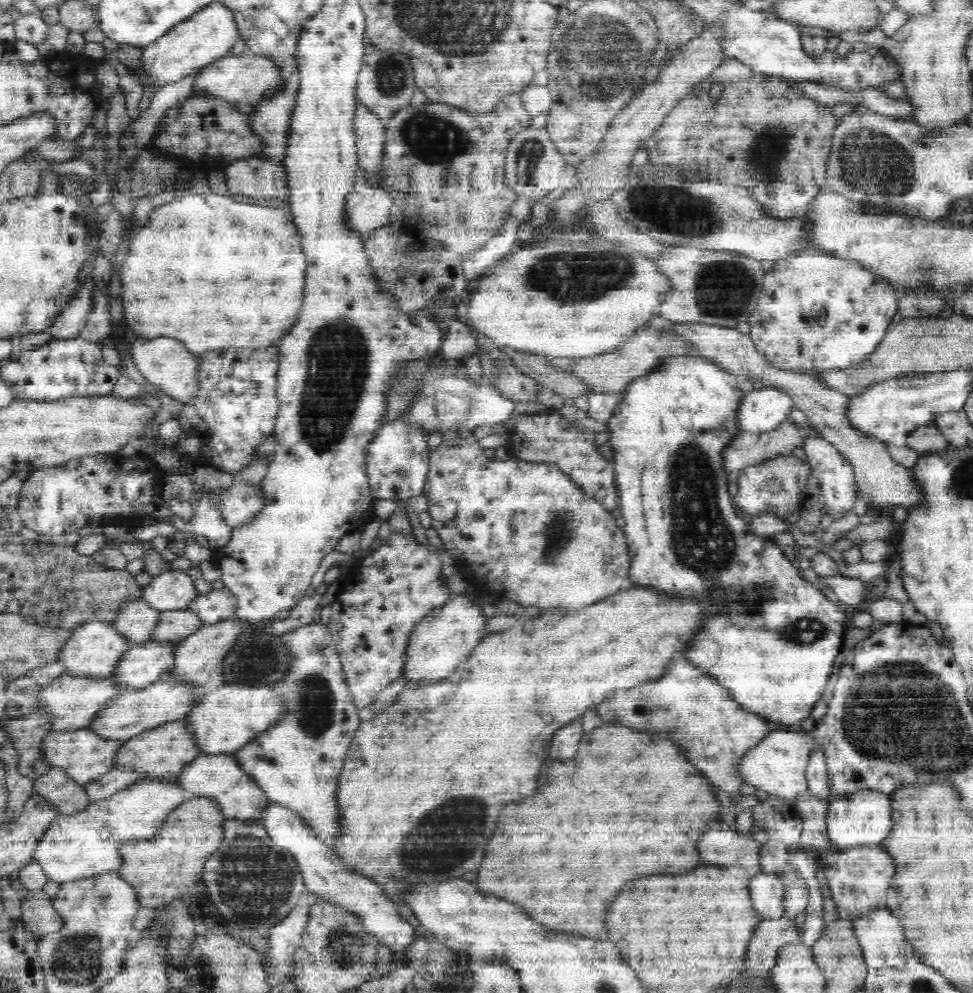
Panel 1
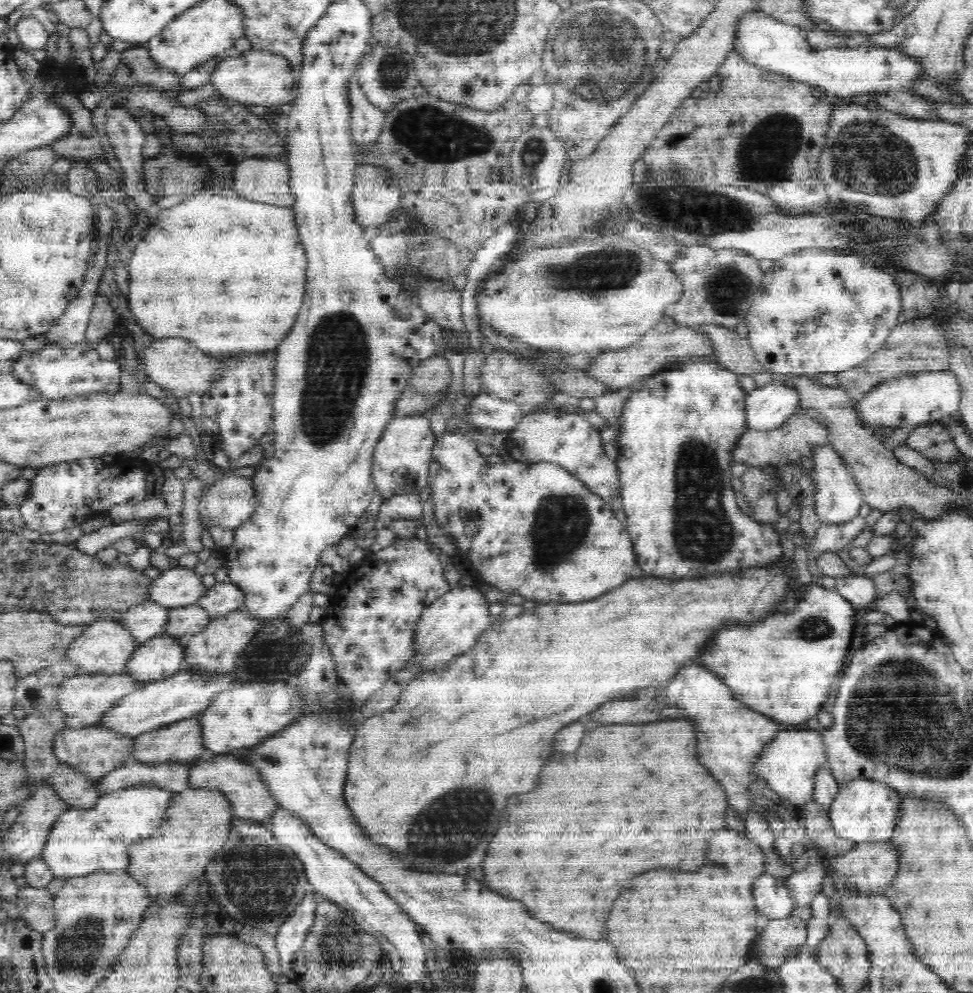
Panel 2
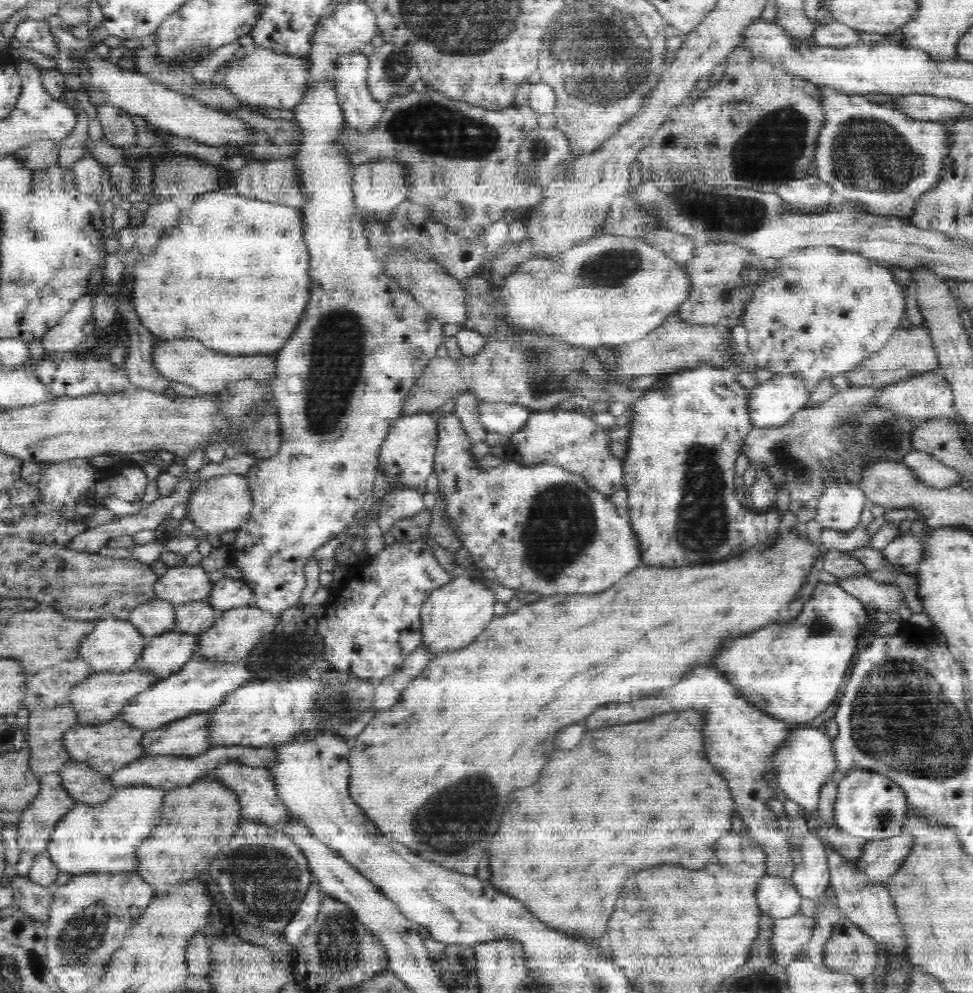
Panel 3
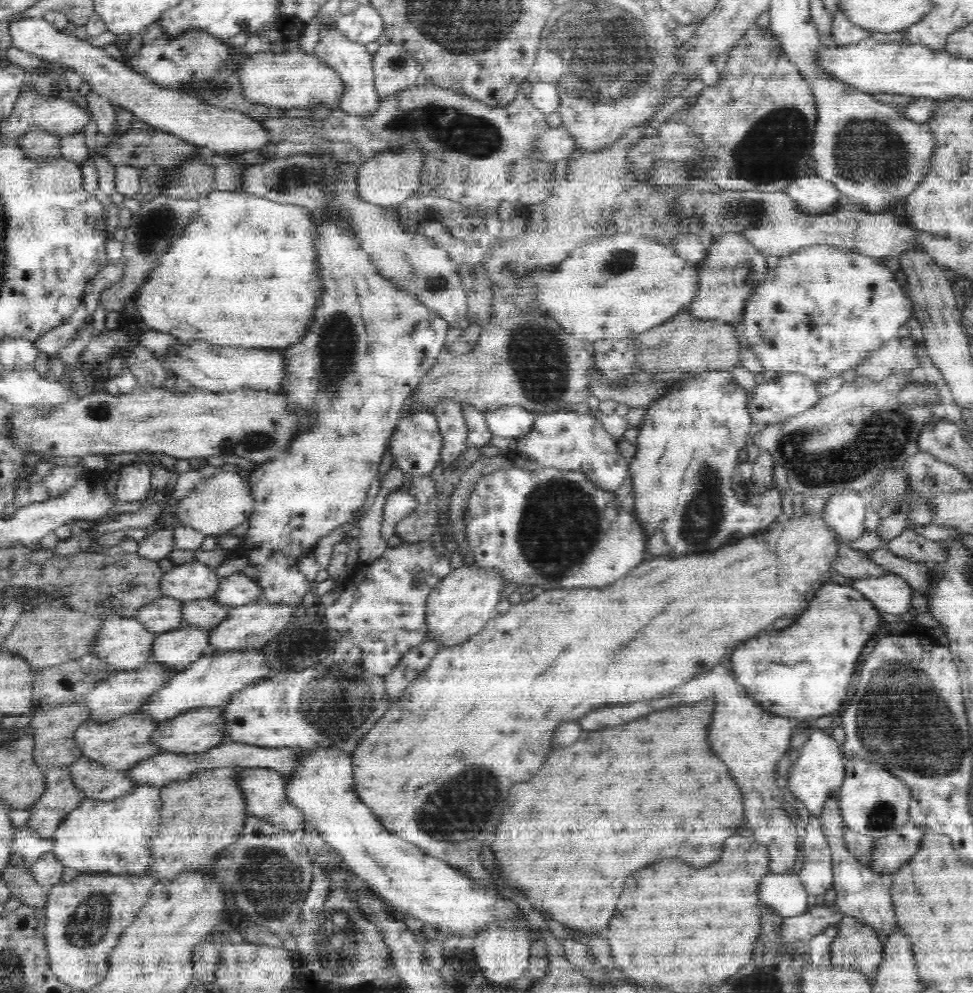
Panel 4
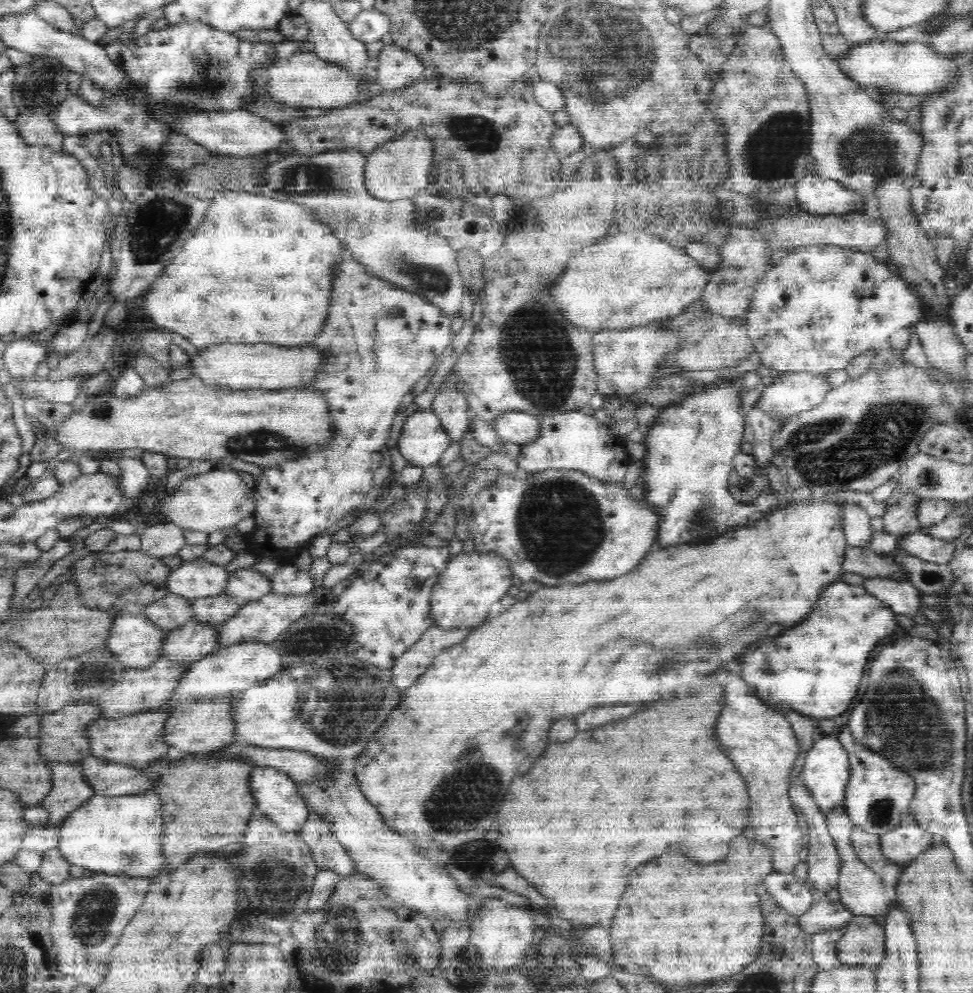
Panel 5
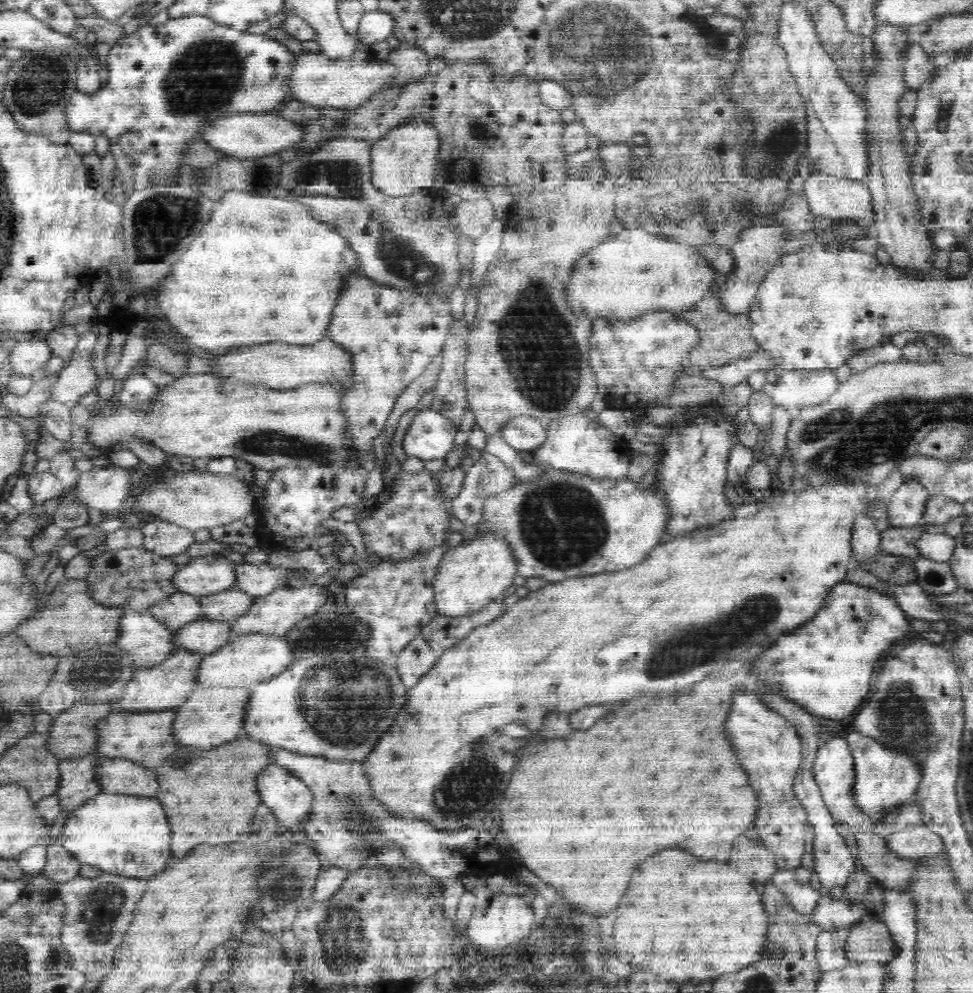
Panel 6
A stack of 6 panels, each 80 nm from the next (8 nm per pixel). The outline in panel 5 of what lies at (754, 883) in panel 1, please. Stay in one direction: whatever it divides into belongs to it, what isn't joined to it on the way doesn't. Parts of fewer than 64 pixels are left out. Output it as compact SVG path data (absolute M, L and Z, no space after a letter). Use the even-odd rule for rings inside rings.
M771 872L761 886L766 892L770 891L788 912L798 916L806 914L817 897L807 881L798 879L792 873Z

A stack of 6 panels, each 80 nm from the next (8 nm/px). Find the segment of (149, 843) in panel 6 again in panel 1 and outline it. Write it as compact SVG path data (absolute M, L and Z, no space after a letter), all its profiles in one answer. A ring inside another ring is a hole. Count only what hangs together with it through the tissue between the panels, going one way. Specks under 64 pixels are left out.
M154 779L144 780L90 803L86 810L60 814L50 824L46 836L42 838L42 844L38 844L34 859L43 866L50 881L59 884L119 868L120 845L138 839L154 838L154 832L160 830L170 812L182 802L185 793L180 787Z

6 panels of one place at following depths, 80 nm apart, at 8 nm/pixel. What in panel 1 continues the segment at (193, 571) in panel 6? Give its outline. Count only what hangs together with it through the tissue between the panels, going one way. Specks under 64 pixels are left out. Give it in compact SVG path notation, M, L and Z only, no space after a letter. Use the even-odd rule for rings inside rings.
M167 570L153 577L143 588L142 598L162 611L187 608L200 595L188 570Z

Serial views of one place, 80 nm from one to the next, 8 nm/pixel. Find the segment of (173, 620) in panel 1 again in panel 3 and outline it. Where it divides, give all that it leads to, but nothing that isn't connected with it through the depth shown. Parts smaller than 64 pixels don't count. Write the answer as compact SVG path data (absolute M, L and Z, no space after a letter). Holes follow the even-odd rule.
M209 597L179 604L176 606L177 626L173 630L203 633L214 627L226 611L226 608L214 608Z

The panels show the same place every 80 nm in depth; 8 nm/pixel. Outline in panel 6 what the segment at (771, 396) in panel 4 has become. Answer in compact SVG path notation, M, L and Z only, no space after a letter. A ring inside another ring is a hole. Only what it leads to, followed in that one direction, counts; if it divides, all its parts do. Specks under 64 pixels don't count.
M834 369L784 371L776 386L770 390L775 404L797 412L830 399L837 392L840 380Z

